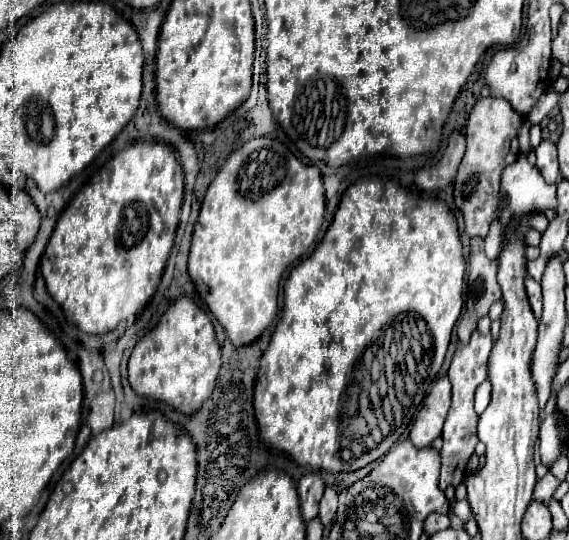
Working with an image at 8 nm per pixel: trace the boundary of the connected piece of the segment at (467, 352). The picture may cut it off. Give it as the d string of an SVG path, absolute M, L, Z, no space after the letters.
M474 331L472 339L468 345L458 345L456 353L452 357L450 369L448 369L448 377L452 383L452 407L448 411L444 429L442 429L442 439L444 439L444 447L440 449L442 455L442 471L440 471L440 487L442 491L452 485L458 487L464 481L466 475L466 463L470 459L470 455L474 453L474 447L478 443L476 437L476 423L478 423L478 415L474 411L474 391L476 387L488 377L488 355L492 349L492 337L490 335L480 335L478 331Z

